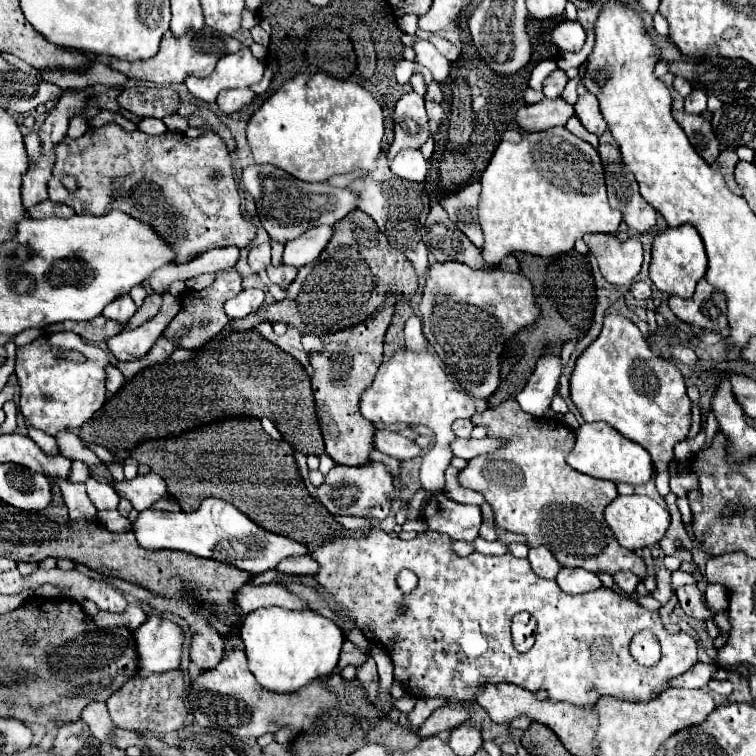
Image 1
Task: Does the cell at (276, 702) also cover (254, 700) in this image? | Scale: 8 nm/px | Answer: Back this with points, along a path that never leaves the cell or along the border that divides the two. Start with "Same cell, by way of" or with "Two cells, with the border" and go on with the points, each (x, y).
Same cell, by way of (262, 704)

